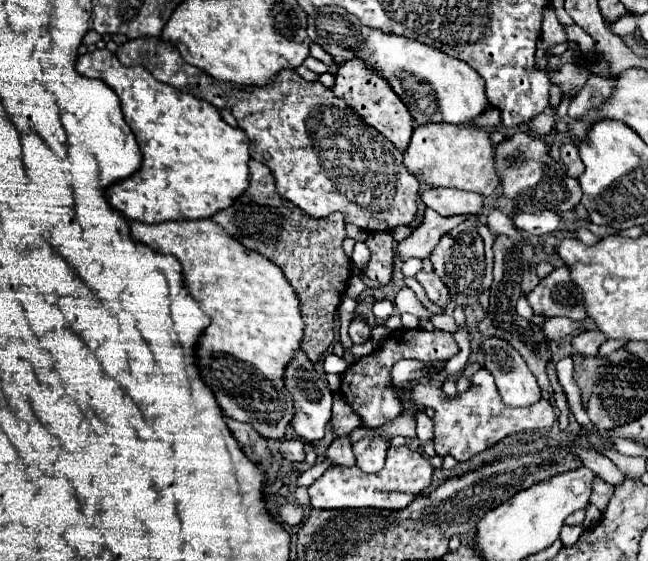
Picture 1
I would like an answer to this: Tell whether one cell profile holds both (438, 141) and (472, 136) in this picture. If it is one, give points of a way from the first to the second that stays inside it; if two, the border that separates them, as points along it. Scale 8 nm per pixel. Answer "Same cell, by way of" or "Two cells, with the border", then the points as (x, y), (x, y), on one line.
Same cell, by way of (455, 147)

